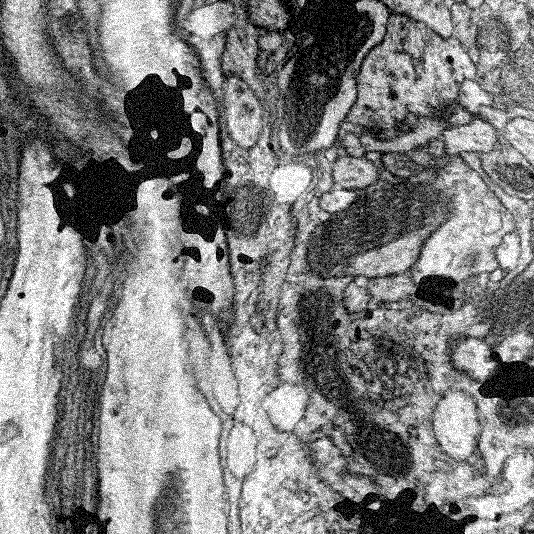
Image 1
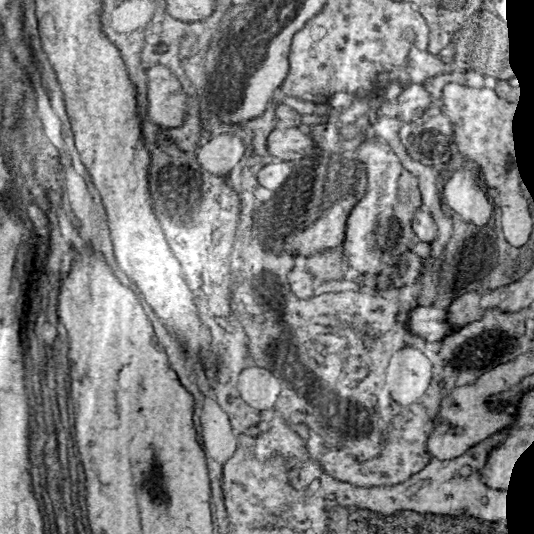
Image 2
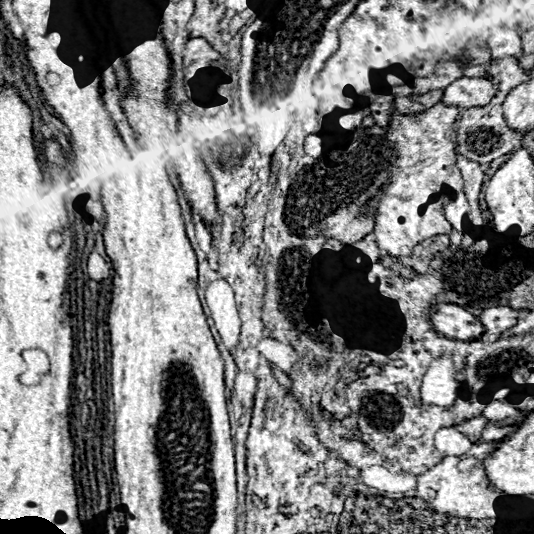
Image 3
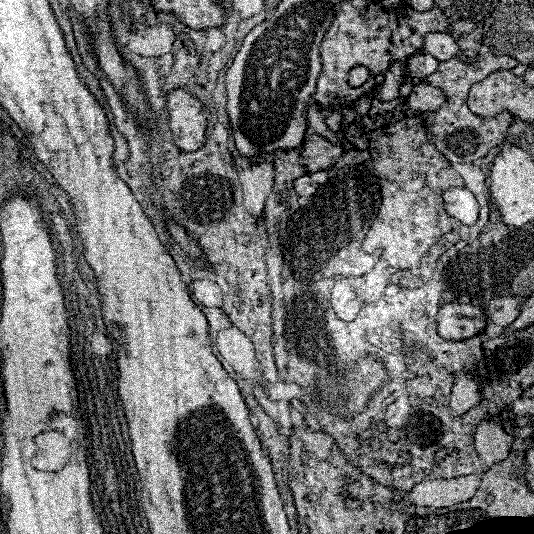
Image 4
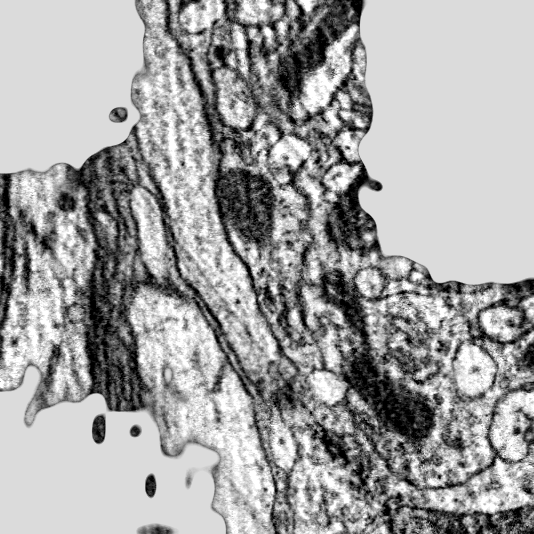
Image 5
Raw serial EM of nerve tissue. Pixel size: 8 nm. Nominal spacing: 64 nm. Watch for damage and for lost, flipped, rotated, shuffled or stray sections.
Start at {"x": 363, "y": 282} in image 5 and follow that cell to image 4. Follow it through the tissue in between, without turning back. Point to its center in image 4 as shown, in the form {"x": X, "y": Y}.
{"x": 347, "y": 304}

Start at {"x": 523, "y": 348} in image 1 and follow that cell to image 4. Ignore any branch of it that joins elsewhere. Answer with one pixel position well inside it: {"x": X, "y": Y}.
{"x": 503, "y": 311}

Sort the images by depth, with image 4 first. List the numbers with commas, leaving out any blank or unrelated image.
4, 3, 1, 2, 5

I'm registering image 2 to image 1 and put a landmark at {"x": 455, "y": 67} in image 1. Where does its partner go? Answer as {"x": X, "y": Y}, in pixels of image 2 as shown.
{"x": 404, "y": 32}

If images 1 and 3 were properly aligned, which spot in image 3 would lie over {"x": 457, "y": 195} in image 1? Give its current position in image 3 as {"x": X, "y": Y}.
{"x": 420, "y": 154}

